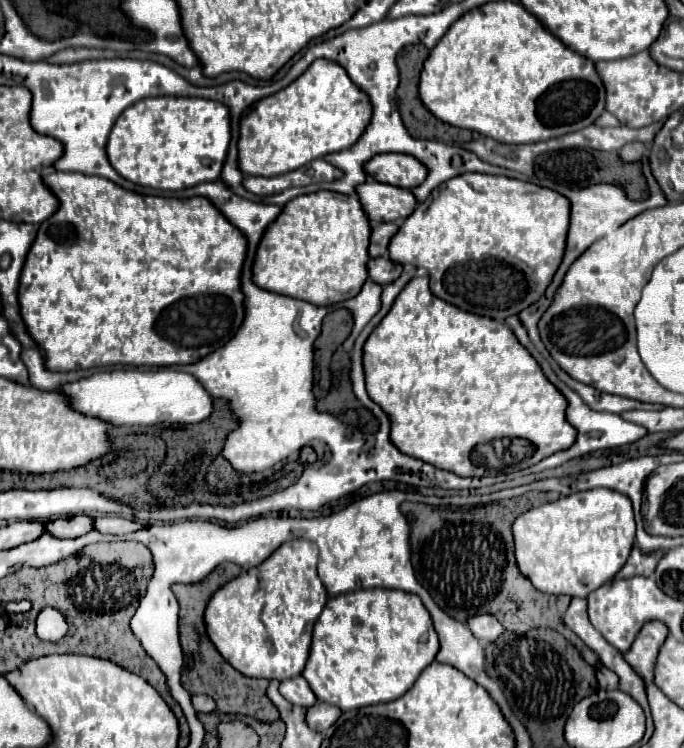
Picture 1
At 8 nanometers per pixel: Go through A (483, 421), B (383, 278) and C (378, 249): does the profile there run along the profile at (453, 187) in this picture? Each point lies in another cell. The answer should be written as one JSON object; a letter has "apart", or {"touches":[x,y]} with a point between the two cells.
{"A":{"touches":[449,302]},"B":{"touches":[394,261]},"C":{"touches":[391,238]}}

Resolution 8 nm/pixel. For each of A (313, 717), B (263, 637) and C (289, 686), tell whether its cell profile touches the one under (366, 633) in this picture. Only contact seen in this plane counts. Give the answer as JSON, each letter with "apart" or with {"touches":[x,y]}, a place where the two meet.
{"A":{"touches":[330,704]},"B":{"touches":[311,635]},"C":{"touches":[309,686]}}

